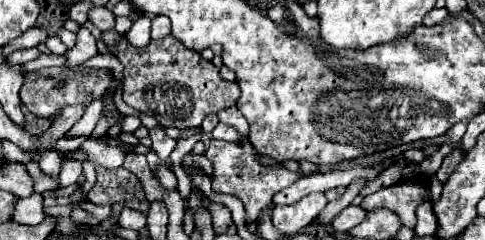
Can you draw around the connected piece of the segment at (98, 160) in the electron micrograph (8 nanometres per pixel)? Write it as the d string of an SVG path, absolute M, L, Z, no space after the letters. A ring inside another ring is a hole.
M89 138L83 146L83 152L89 154L89 160L83 162L83 174L85 174L85 182L79 186L83 192L87 192L89 188L93 188L96 182L95 166L103 166L107 169L118 168L123 165L125 154L121 148L117 146L109 146L99 142L97 138Z

